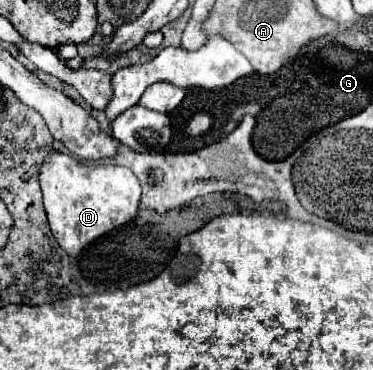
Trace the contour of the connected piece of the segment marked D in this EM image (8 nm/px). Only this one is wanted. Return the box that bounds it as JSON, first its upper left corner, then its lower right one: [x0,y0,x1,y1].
[40,152,140,258]

